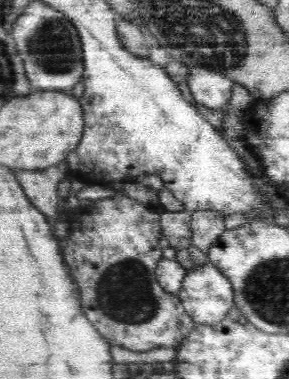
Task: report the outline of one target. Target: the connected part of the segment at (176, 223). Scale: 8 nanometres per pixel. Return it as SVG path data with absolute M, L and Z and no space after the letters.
M165 211L160 215L162 235L176 251L192 246L191 213Z

